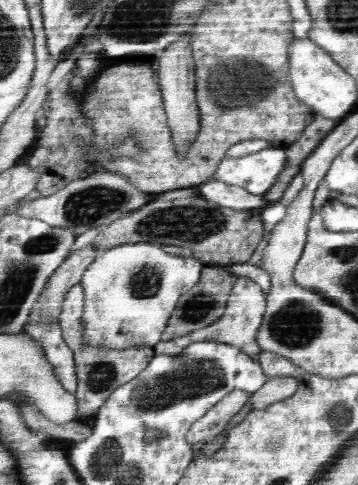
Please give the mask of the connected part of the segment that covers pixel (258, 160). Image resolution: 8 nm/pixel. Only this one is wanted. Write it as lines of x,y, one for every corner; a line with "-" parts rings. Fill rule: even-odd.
269,146
246,156
228,157
220,160
209,181
225,182
245,188
250,194
263,196
276,184
280,172
286,168
283,148

